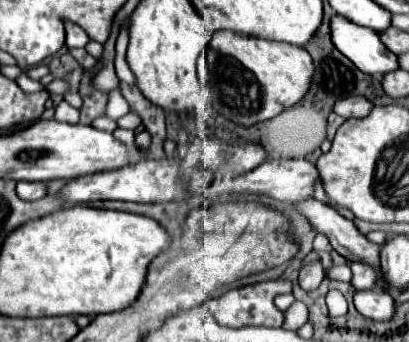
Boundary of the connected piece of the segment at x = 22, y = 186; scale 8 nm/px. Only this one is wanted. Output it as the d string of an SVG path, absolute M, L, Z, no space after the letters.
M18 182L16 194L22 200L40 200L48 194L48 182Z

